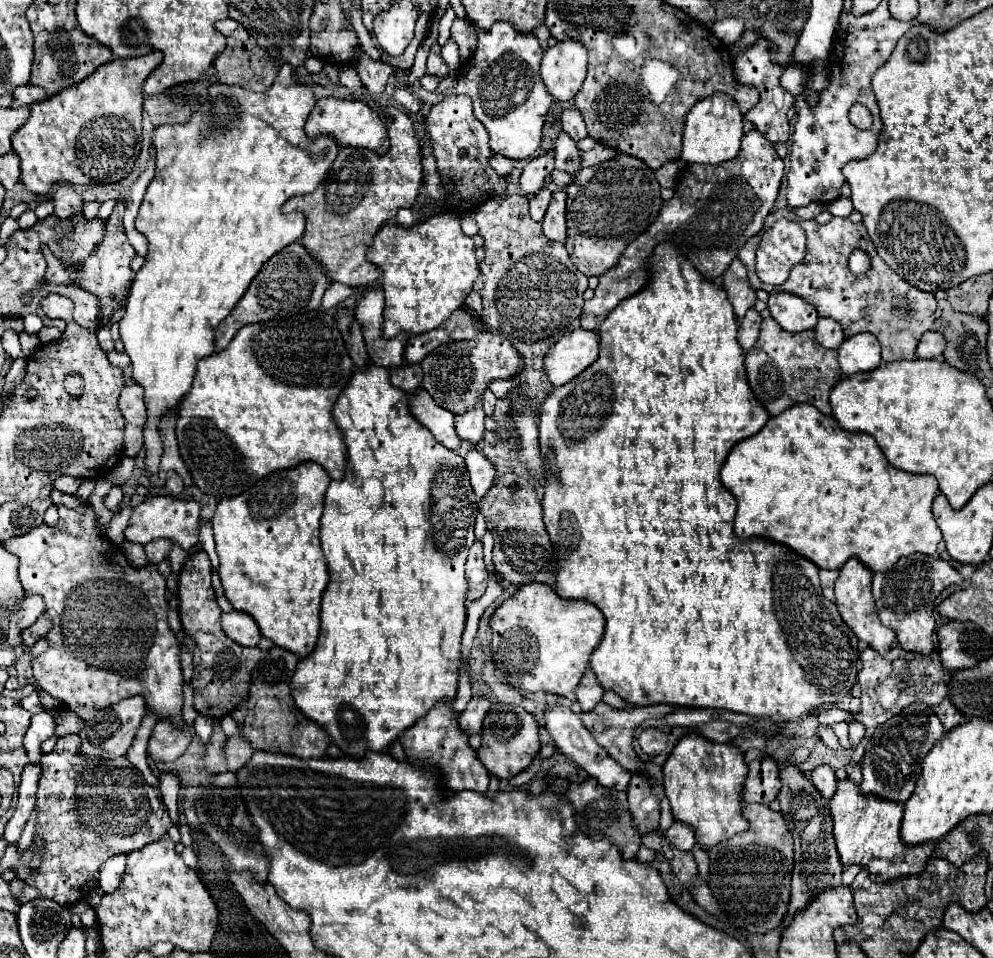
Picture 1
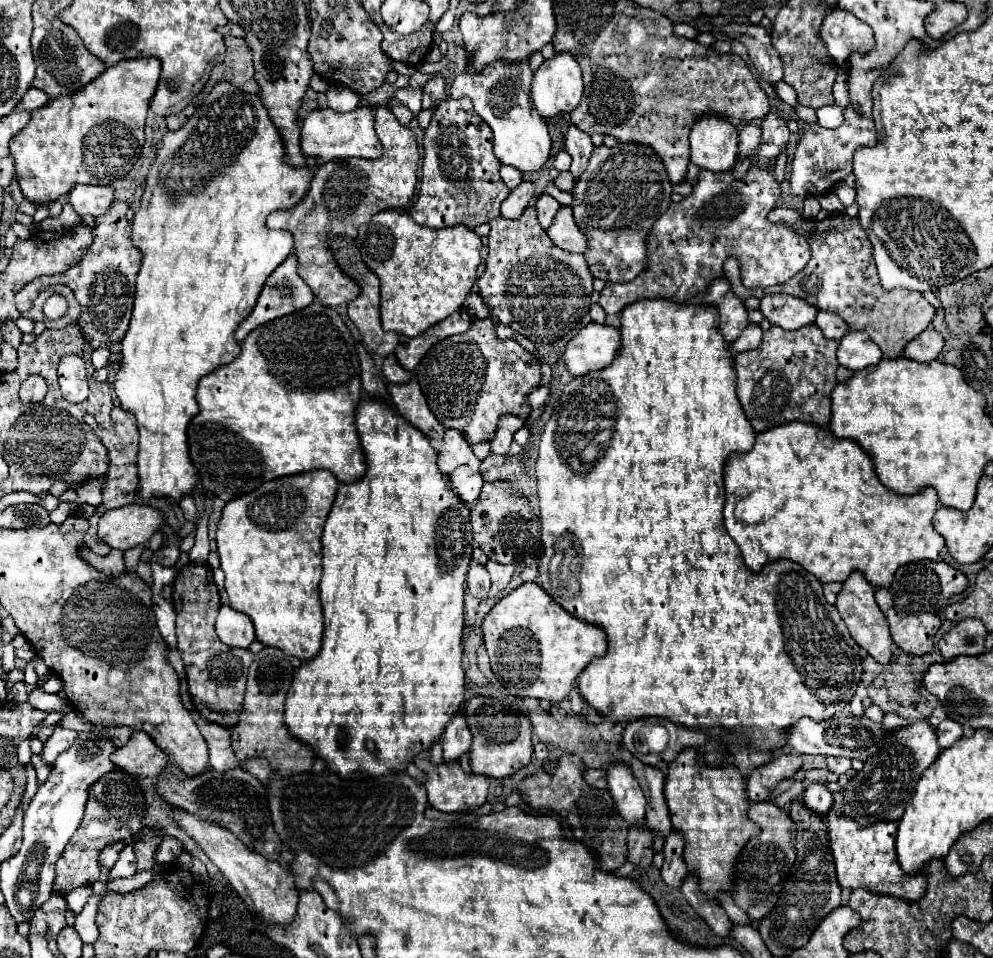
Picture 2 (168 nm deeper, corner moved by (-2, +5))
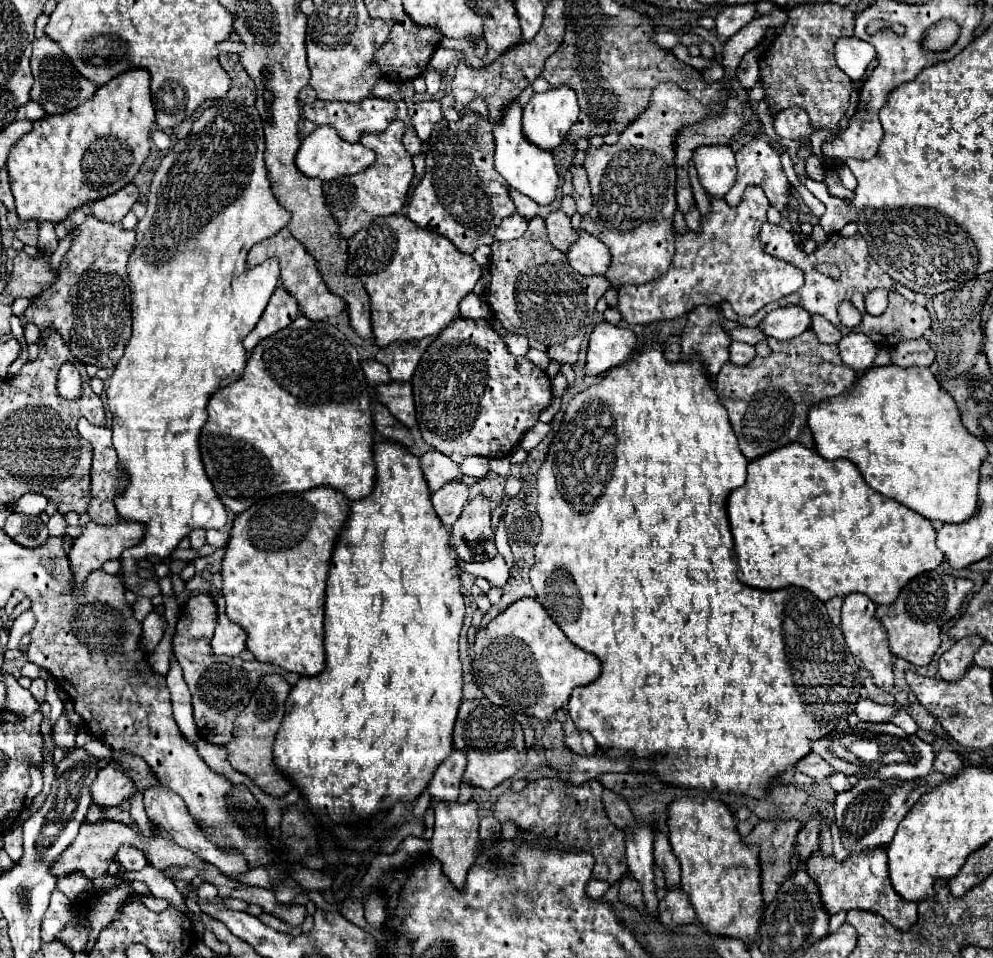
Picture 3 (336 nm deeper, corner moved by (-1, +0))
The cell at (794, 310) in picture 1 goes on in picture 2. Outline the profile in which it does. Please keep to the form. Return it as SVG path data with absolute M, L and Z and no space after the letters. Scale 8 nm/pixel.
M772 294L760 300L760 312L770 324L776 324L784 330L798 330L816 320L818 310L796 296Z

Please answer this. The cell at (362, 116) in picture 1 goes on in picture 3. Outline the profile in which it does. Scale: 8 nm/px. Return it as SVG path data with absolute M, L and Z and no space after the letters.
M319 125L313 133L309 133L297 153L297 167L301 173L305 173L307 177L319 177L323 181L327 179L335 179L341 175L351 175L351 173L359 173L363 169L367 169L371 163L375 161L375 151L367 149L361 143L349 143L343 141L335 129L327 127L327 125Z

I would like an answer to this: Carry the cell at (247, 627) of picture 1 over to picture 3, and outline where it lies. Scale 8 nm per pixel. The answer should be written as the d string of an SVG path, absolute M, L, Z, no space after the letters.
M221 613L215 635L211 639L213 653L237 657L245 649L245 641L247 641L247 631L241 625L229 621L229 617L225 613Z

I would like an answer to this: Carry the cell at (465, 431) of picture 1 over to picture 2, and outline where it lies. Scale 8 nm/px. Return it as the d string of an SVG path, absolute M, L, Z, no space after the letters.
M446 430L442 448L438 450L438 468L442 474L450 474L458 466L470 466L472 470L480 470L480 460L472 454L472 448L468 446L466 438L460 430Z

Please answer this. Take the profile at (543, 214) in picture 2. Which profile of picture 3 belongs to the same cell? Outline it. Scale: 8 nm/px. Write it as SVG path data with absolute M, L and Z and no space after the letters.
M563 209L553 211L547 219L545 219L545 227L547 227L547 237L549 241L559 249L559 251L567 251L567 247L571 245L571 239L575 239L575 231L569 223L569 217L563 213Z

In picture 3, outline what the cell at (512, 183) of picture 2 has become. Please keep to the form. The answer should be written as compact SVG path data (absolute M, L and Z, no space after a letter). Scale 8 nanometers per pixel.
M511 189L511 191L509 191L509 195L511 195L511 199L513 199L513 203L515 203L517 211L519 211L525 219L531 219L531 217L535 217L535 215L537 215L537 203L535 203L535 201L531 201L527 195L519 193L517 189Z

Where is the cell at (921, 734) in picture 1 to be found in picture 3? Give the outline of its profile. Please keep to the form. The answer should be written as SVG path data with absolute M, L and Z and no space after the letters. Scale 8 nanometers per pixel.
M931 771L927 777L913 779L913 781L899 781L899 783L885 783L877 777L863 777L851 791L843 791L835 797L835 821L841 829L843 847L849 853L859 853L863 849L889 845L897 825L909 813L909 809L917 803L917 799L933 789L935 785L943 783L947 777L943 773Z

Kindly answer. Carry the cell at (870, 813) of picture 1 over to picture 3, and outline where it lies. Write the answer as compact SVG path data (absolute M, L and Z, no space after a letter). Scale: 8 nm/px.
M875 847L875 849L863 849L857 855L849 853L845 861L837 861L835 855L825 855L823 851L815 851L807 861L807 871L817 881L823 905L831 915L839 911L851 911L851 909L863 909L871 913L879 913L885 917L891 925L899 929L907 929L917 923L917 903L905 901L899 897L899 893L893 889L889 881L889 865L887 865L887 849Z

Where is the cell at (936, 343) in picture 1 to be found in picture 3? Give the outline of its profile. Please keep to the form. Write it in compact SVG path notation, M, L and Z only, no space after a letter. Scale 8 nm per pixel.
M923 337L897 343L889 353L891 361L899 367L929 367L935 361L935 351Z

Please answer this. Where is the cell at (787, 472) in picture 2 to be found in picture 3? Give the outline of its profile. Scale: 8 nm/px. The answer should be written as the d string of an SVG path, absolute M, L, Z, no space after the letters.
M787 443L769 455L753 459L747 467L747 483L733 489L727 499L727 517L741 583L759 589L797 585L809 589L821 601L859 591L875 603L889 605L909 579L939 567L945 559L935 545L935 529L929 519L875 493L851 461L825 459L801 443Z

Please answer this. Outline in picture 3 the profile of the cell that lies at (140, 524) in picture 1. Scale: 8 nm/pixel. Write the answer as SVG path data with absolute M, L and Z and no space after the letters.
M119 521L115 525L99 525L99 523L87 523L83 527L83 533L81 537L75 539L73 543L73 549L69 551L69 561L71 561L71 567L73 567L73 573L75 573L75 583L79 583L79 587L83 585L85 577L89 575L89 571L93 569L101 569L101 565L107 561L107 559L117 559L121 557L121 553L133 545L137 545L145 535L145 525L143 523L137 523L137 521Z

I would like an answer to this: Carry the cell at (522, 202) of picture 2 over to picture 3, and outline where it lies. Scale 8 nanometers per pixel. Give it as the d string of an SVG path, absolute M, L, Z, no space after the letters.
M515 211L507 219L501 221L499 229L495 231L495 239L497 241L519 239L519 237L523 237L525 229L527 229L527 219L523 219L523 215L519 215L519 211Z

